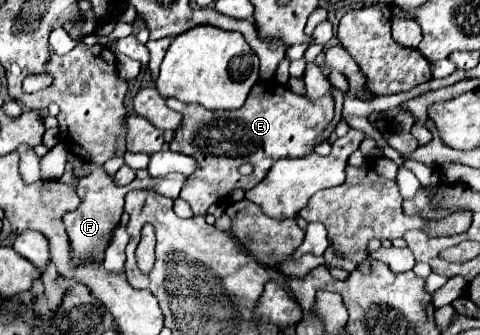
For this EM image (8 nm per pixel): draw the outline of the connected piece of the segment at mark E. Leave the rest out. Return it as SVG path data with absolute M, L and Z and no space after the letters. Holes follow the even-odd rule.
M259 81L253 85L245 105L235 111L209 111L201 105L181 103L173 97L167 99L167 105L183 115L183 125L175 131L171 149L191 155L197 161L195 173L187 177L179 195L191 205L195 215L207 215L207 209L219 199L223 201L235 187L245 191L253 189L277 159L293 159L311 153L315 149L315 137L327 127L335 113L331 95L311 101L305 95L289 91L287 85L273 81ZM243 163L253 165L251 175L239 173L239 165Z

